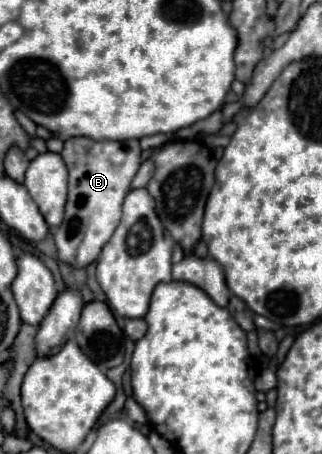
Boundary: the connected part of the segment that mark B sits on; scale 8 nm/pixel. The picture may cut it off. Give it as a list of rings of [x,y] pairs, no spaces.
[[[69,138],[65,140],[61,156],[69,170],[69,198],[65,206],[65,220],[53,230],[53,240],[61,262],[71,268],[85,268],[99,258],[103,244],[111,238],[117,222],[121,220],[121,204],[129,192],[133,174],[139,170],[141,148],[137,140],[93,142],[91,138]]]

